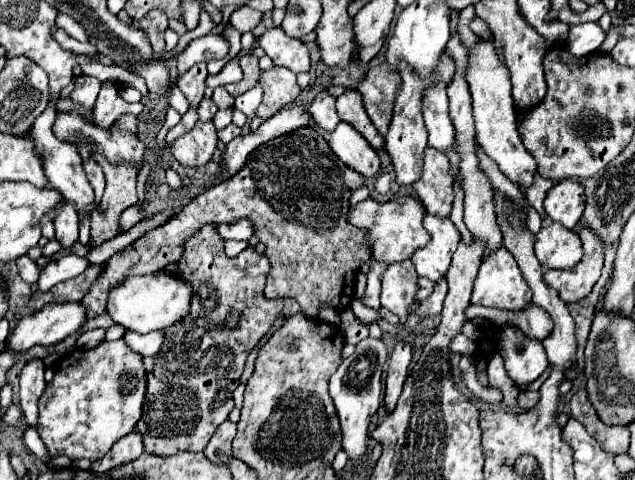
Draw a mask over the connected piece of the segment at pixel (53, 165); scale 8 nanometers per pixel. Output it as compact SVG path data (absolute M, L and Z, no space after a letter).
M56 101L55 103L50 103L47 109L35 119L35 123L29 129L29 135L25 135L25 137L33 143L35 155L41 159L43 169L45 169L45 175L47 175L51 187L57 189L67 201L73 201L77 205L77 211L85 211L85 207L93 203L93 189L91 189L91 185L89 185L89 181L85 177L83 163L81 163L79 153L77 153L77 147L71 145L69 141L59 139L53 133L55 119L57 119Z

